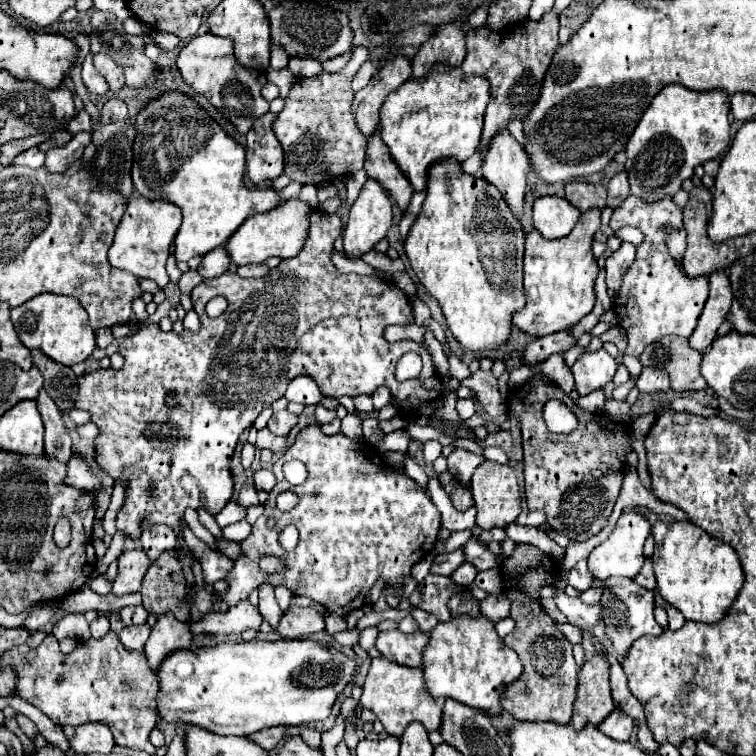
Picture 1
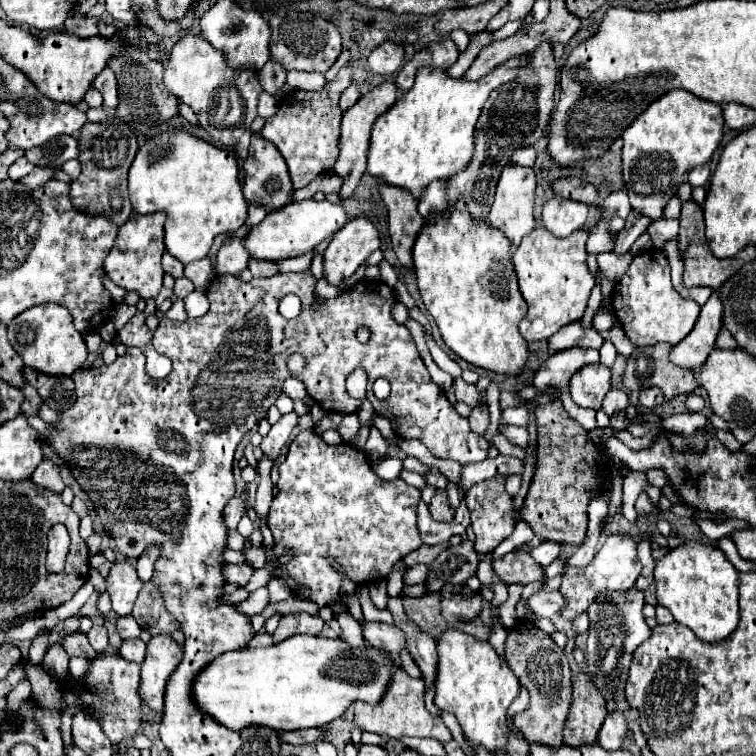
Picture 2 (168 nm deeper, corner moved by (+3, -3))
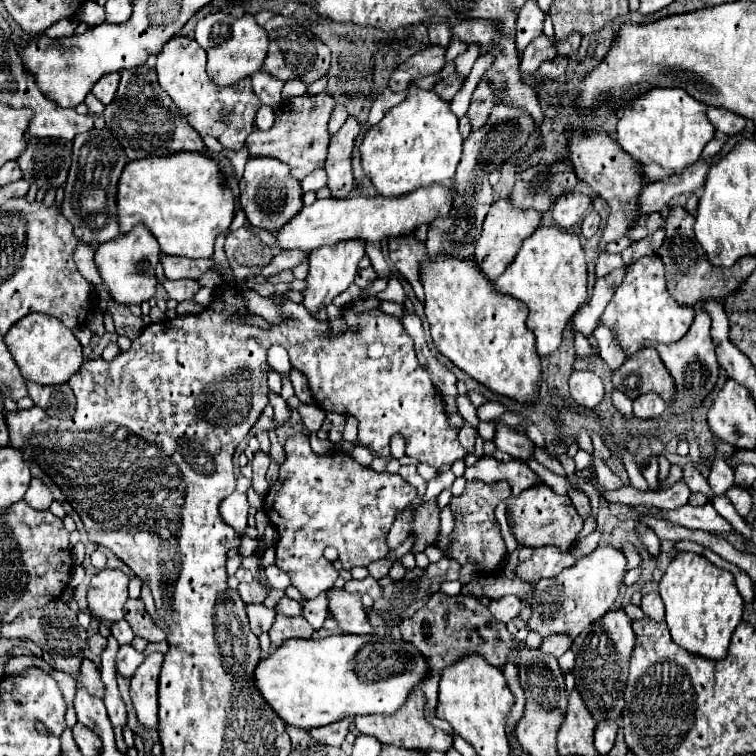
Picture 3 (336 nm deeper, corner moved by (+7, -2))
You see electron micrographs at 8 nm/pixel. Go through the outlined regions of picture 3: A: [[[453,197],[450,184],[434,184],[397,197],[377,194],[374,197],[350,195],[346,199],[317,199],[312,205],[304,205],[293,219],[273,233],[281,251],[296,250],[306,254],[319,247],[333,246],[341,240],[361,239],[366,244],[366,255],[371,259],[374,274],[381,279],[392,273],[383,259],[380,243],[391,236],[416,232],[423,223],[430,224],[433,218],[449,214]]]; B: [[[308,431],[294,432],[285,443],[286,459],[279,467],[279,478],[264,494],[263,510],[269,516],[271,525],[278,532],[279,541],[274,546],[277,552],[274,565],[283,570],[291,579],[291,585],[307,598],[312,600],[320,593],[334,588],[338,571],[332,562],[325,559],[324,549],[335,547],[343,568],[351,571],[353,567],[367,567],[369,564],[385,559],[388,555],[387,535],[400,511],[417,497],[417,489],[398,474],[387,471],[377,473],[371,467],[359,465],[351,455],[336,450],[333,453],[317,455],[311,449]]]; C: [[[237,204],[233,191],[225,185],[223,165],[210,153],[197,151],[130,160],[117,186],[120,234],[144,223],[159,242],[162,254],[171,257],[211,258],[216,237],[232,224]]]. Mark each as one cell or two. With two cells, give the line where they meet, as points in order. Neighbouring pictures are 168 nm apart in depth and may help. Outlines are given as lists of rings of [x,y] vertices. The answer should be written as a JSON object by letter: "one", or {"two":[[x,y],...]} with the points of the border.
{"A":"one","B":"one","C":"one"}

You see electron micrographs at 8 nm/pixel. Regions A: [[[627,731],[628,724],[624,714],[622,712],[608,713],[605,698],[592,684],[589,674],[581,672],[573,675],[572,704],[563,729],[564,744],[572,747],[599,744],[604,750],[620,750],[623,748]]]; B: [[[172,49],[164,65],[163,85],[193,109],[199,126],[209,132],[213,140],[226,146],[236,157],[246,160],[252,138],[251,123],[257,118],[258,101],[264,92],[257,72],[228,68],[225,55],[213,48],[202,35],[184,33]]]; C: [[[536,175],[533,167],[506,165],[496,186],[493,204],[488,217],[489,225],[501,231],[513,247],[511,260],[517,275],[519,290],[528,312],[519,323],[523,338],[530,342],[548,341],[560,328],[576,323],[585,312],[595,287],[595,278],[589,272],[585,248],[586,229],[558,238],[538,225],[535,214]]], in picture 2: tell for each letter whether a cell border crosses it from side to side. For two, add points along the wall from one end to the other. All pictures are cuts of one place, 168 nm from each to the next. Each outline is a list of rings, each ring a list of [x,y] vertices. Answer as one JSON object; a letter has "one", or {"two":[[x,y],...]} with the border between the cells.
{"A":{"two":[[607,712],[596,735],[596,743]]},"B":"one","C":{"two":[[537,224],[524,237],[513,248]]}}

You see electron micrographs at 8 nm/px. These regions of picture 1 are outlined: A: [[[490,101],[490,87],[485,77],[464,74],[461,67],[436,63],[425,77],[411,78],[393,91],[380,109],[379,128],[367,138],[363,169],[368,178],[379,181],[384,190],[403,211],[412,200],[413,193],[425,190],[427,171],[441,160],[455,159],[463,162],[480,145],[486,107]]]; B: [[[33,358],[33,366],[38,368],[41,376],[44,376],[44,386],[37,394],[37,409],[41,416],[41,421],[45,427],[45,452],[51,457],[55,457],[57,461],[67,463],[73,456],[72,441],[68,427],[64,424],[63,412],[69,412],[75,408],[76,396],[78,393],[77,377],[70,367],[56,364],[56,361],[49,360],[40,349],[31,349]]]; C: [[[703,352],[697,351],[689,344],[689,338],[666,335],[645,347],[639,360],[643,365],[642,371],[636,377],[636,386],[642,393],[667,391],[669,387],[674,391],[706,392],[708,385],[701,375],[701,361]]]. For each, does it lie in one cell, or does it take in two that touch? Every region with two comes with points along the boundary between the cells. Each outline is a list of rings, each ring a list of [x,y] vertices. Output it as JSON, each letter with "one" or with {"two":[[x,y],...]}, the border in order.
{"A":{"two":[[378,129],[380,139],[387,147],[388,154],[415,191]]},"B":{"two":[[43,388],[52,400],[62,412]]},"C":{"two":[[643,367],[662,368],[667,373],[671,386]]}}

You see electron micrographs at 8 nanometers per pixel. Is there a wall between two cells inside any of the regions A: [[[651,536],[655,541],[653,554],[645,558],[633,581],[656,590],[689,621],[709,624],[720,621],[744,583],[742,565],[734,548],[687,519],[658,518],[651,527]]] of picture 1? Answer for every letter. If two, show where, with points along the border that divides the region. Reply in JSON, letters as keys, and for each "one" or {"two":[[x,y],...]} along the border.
{"A":{"two":[[651,557],[653,573],[656,589]]}}

